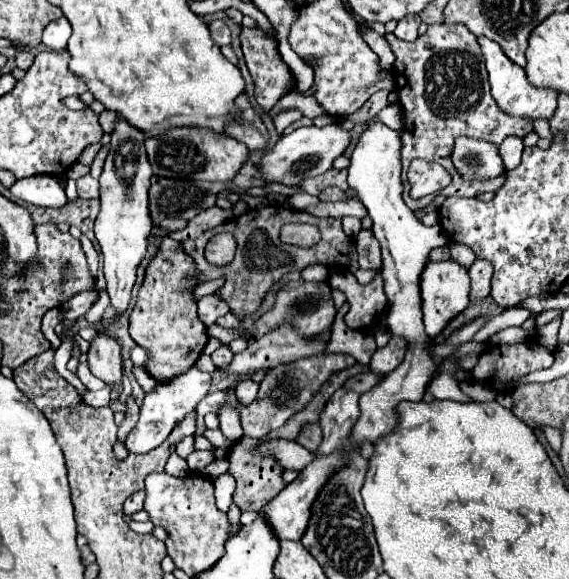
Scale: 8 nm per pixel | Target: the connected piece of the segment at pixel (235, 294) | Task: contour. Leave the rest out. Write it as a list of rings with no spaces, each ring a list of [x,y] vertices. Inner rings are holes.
[[[267,205],[267,207],[261,207],[261,209],[247,211],[247,213],[235,217],[235,219],[231,219],[231,221],[227,221],[227,223],[215,227],[215,229],[209,229],[199,239],[183,241],[183,249],[185,249],[185,253],[189,253],[197,261],[197,269],[201,273],[199,277],[203,281],[225,277],[225,285],[217,291],[217,295],[223,297],[229,303],[229,309],[241,319],[243,315],[253,313],[261,305],[267,289],[283,273],[289,273],[293,269],[305,269],[307,265],[315,265],[315,263],[323,263],[323,261],[335,261],[335,267],[345,267],[347,269],[349,263],[351,263],[353,241],[343,233],[339,219],[315,217],[307,211],[295,211],[295,209],[289,209],[289,207],[283,207],[283,205]],[[285,223],[311,223],[311,225],[317,225],[319,231],[321,231],[321,241],[313,247],[297,247],[297,245],[283,243],[279,239],[279,231]],[[215,231],[229,231],[237,239],[235,259],[227,265],[221,265],[221,267],[215,267],[203,255],[203,249],[205,249],[207,241],[215,235]]]

